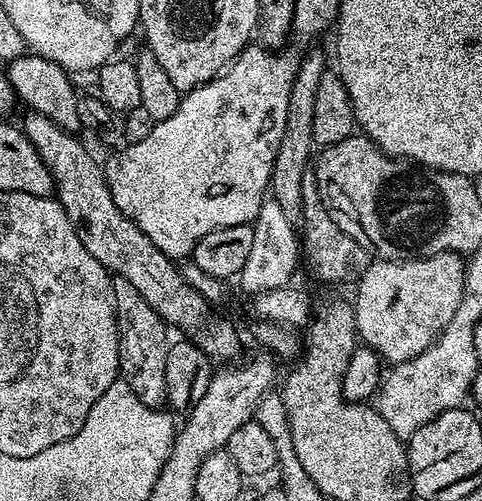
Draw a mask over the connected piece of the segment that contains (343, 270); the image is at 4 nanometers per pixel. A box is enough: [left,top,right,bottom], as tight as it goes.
[302,171,370,284]

